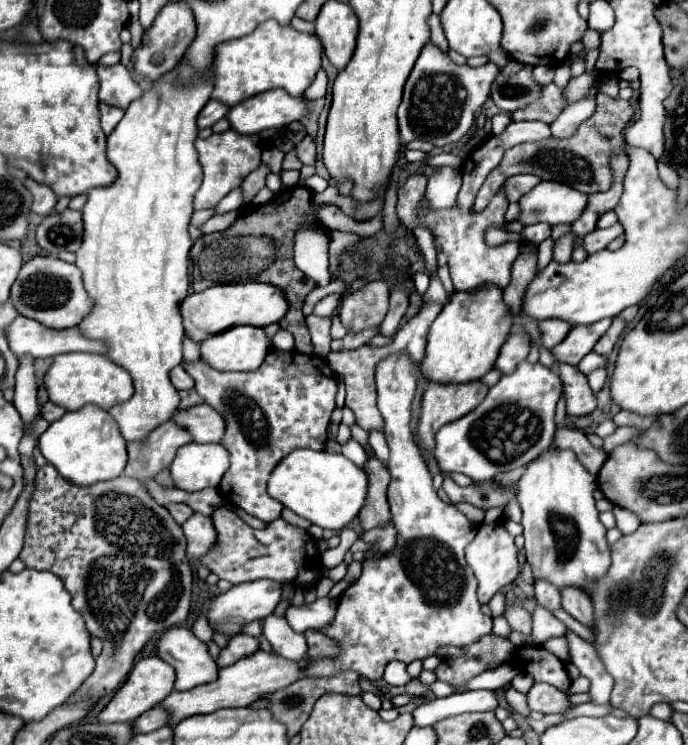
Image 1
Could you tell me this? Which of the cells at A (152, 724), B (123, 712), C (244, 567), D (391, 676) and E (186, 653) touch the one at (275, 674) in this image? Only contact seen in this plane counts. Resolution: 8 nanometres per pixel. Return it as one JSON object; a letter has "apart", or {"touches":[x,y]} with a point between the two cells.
{"A":{"touches":[165,712]},"B":{"touches":[165,697]},"C":"apart","D":"apart","E":{"touches":[200,684]}}

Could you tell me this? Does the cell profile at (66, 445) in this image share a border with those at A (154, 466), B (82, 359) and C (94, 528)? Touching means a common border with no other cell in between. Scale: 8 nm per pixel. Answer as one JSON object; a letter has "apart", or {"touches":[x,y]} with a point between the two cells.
{"A":{"touches":[126,458]},"B":{"touches":[86,404]},"C":{"touches":[78,484]}}

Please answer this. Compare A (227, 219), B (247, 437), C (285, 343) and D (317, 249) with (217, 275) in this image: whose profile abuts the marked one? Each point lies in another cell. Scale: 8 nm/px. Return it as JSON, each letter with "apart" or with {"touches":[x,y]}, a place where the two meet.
{"A":{"touches":[225,229]},"B":{"touches":[302,352]},"C":{"touches":[291,334]},"D":{"touches":[295,263]}}

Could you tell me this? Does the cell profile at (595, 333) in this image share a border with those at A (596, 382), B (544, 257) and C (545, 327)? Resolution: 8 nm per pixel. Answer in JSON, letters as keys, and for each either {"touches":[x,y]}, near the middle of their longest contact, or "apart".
{"A":"apart","B":"apart","C":{"touches":[563,339]}}

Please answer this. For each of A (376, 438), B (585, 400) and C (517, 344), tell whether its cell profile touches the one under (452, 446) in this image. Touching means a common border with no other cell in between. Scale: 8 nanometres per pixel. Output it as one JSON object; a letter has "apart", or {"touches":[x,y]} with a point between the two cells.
{"A":"apart","B":{"touches":[560,381]},"C":{"touches":[515,368]}}

